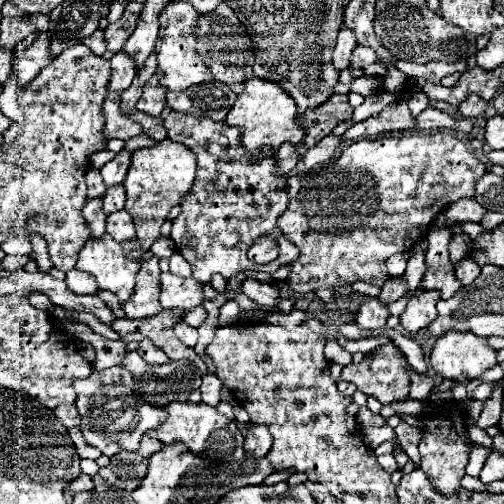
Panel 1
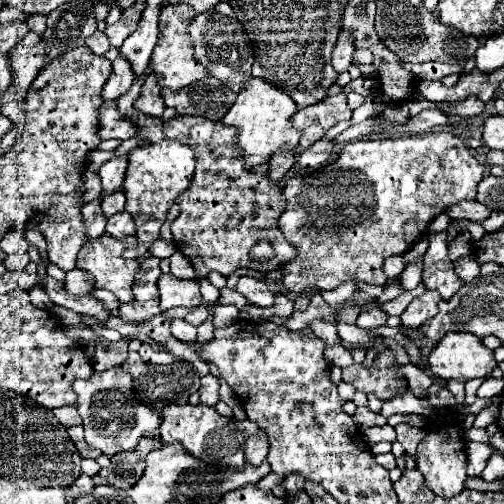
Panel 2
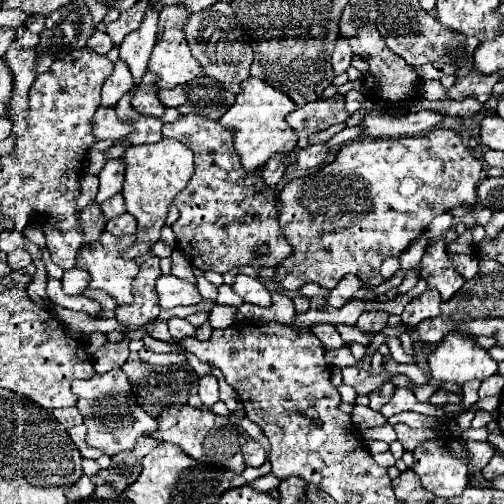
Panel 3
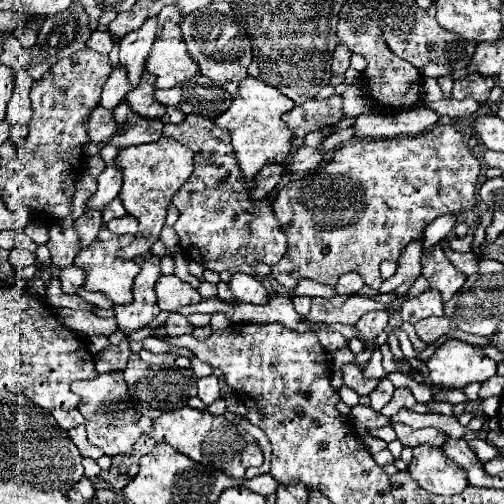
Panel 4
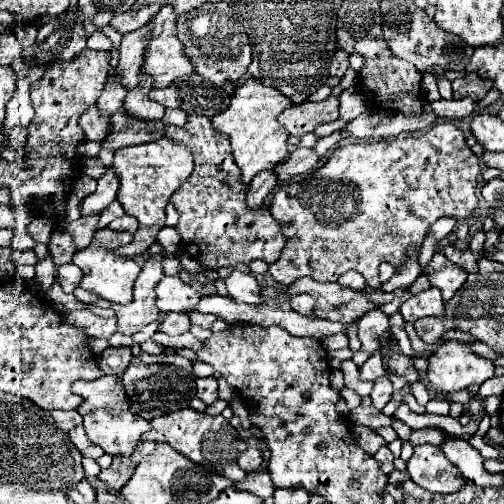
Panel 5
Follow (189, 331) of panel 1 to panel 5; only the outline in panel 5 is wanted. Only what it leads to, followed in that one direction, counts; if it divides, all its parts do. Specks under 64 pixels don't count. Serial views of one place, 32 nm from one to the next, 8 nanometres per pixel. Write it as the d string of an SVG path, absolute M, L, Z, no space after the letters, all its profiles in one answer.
M168 312L168 314L164 314L164 320L158 324L158 330L168 334L168 336L176 336L176 334L190 330L190 320L186 314Z

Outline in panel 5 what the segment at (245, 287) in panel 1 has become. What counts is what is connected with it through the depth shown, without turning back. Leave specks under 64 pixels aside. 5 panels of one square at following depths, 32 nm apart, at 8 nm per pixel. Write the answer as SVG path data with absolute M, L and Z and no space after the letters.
M232 270L232 274L224 280L226 290L230 294L230 298L234 298L236 302L246 302L246 304L262 304L260 298L260 284L256 282L256 278L248 272L240 272L240 270Z

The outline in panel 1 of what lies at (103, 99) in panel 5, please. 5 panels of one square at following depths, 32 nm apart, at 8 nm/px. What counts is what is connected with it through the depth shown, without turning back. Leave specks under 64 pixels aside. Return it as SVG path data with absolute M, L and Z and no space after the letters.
M118 52L110 60L110 66L112 66L112 76L106 86L106 96L120 94L120 92L128 90L136 76L136 68L132 68L132 60L128 60L128 56L124 56L124 52Z

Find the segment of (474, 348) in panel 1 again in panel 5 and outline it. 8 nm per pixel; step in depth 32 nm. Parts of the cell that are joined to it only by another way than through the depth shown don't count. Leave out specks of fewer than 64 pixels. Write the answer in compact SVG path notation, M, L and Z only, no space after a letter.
M458 340L444 342L428 362L426 380L436 394L466 390L472 384L480 386L494 376L494 364L476 356L468 344Z

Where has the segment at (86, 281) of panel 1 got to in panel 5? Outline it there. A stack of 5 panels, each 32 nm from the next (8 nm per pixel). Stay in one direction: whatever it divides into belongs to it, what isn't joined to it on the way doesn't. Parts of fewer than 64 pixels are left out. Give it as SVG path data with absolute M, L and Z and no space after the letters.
M66 264L58 266L58 282L64 292L74 292L74 288L80 284L82 270L76 264Z

